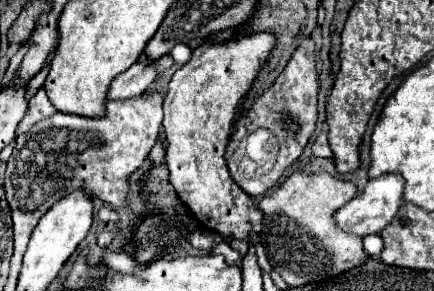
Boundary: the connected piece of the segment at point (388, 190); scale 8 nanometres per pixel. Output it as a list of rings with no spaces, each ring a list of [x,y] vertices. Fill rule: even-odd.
[[[388,174],[388,176],[380,176],[376,180],[370,180],[366,184],[366,188],[356,194],[348,204],[344,204],[340,210],[336,210],[336,226],[342,232],[352,232],[360,238],[368,236],[368,234],[380,234],[380,230],[384,226],[390,224],[390,220],[396,216],[400,204],[402,204],[402,192],[404,192],[404,180],[398,174]]]

